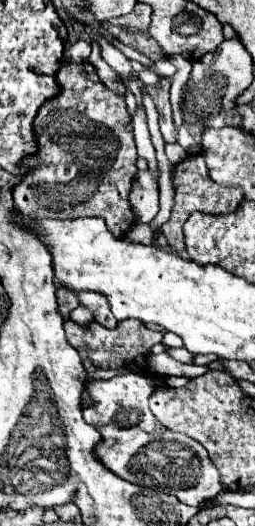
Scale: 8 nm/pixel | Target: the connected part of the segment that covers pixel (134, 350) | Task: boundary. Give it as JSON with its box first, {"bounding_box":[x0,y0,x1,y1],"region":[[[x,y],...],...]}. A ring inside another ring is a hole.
{"bounding_box":[65,318,163,384],"region":[[[129,318],[119,322],[117,328],[113,328],[113,330],[107,330],[101,324],[93,324],[93,328],[87,330],[87,326],[79,326],[77,322],[67,320],[65,332],[67,332],[67,340],[71,342],[71,346],[75,346],[75,350],[79,350],[79,356],[87,370],[85,384],[93,382],[93,380],[107,380],[107,378],[113,378],[113,376],[125,374],[125,372],[147,372],[147,358],[151,354],[151,348],[163,340],[161,332],[149,330],[143,326],[143,322],[129,320]],[[103,354],[107,354],[107,358],[111,358],[111,360],[103,362]]]}

